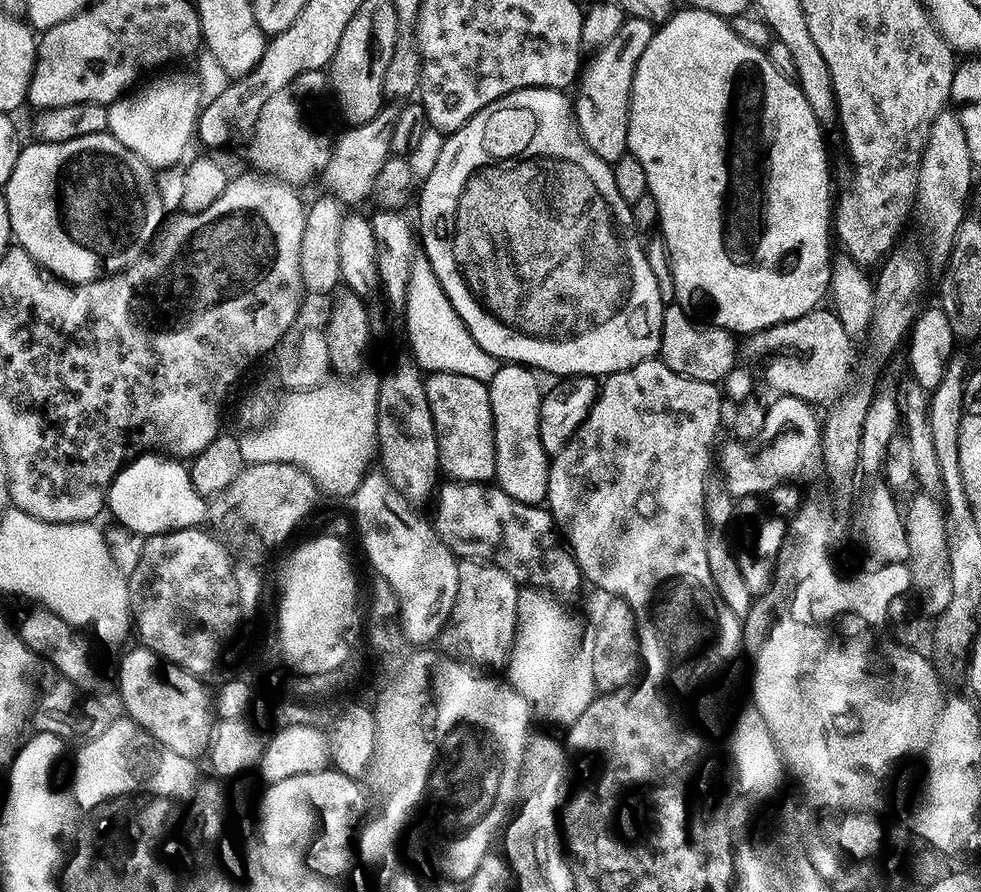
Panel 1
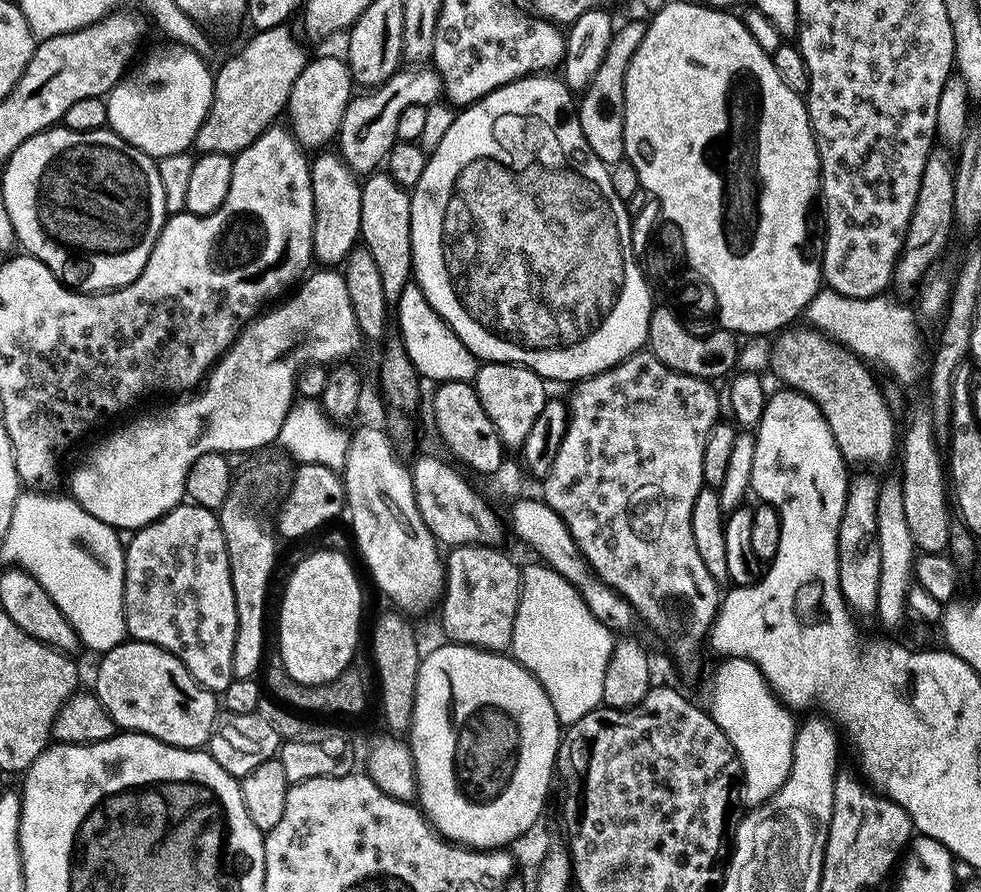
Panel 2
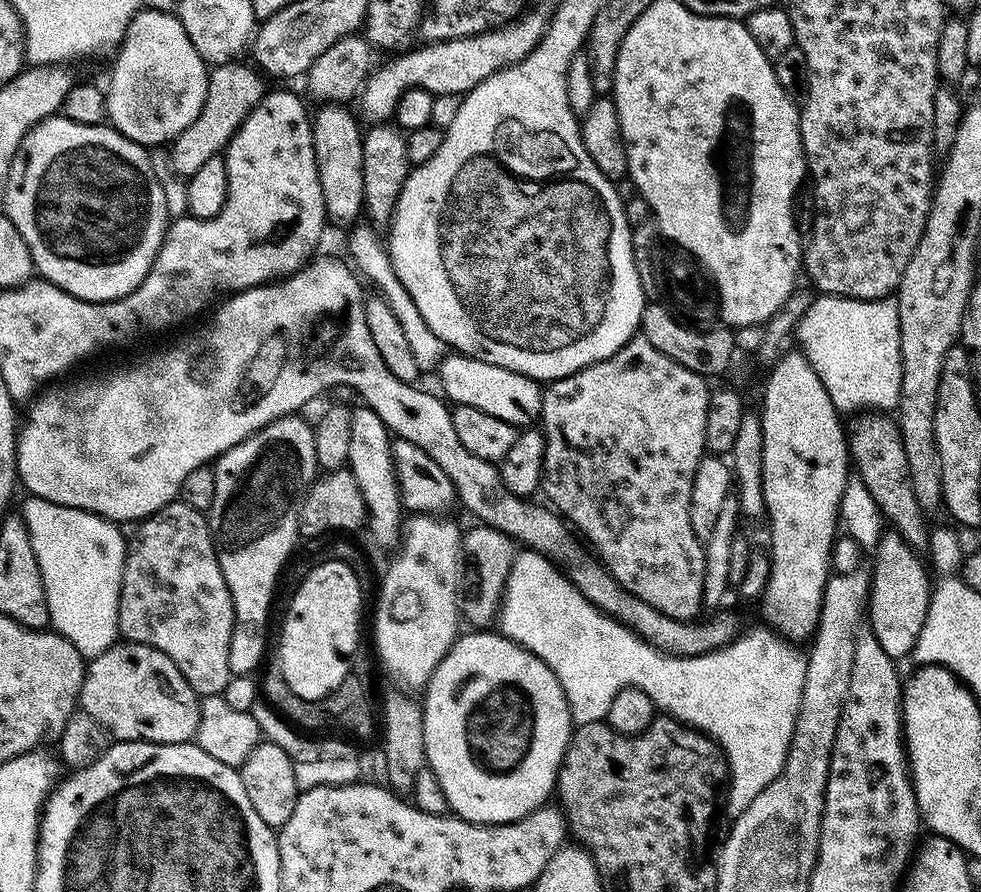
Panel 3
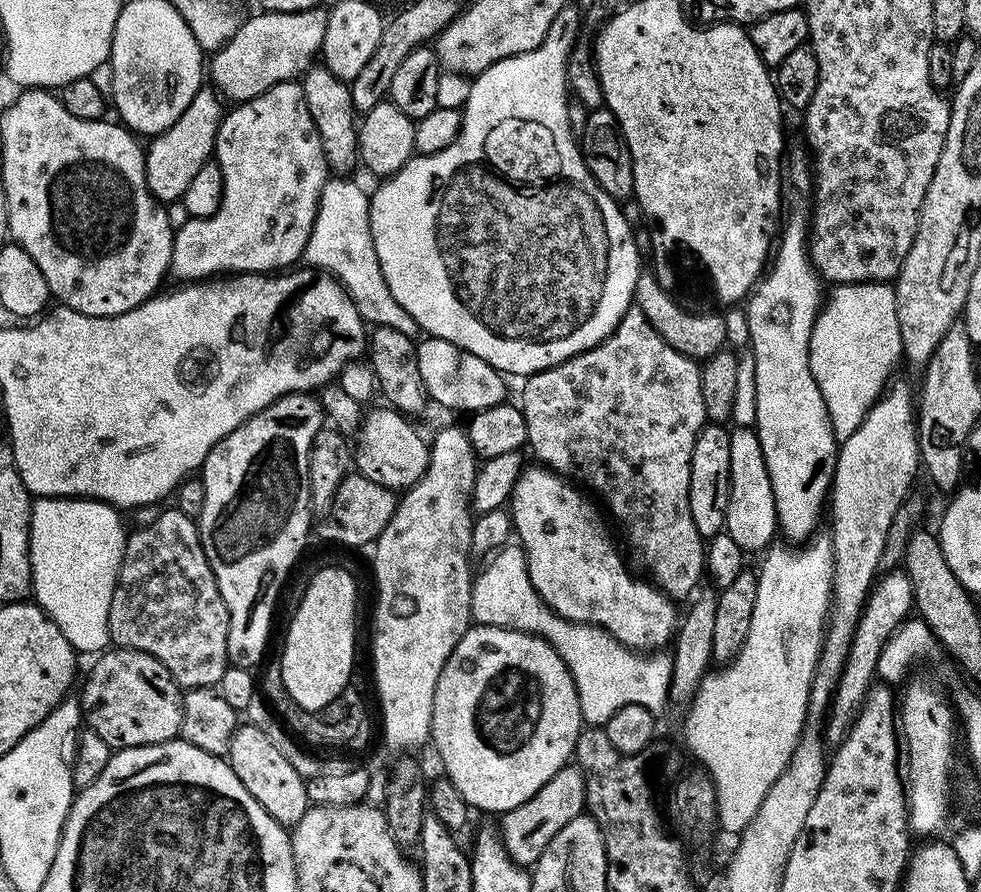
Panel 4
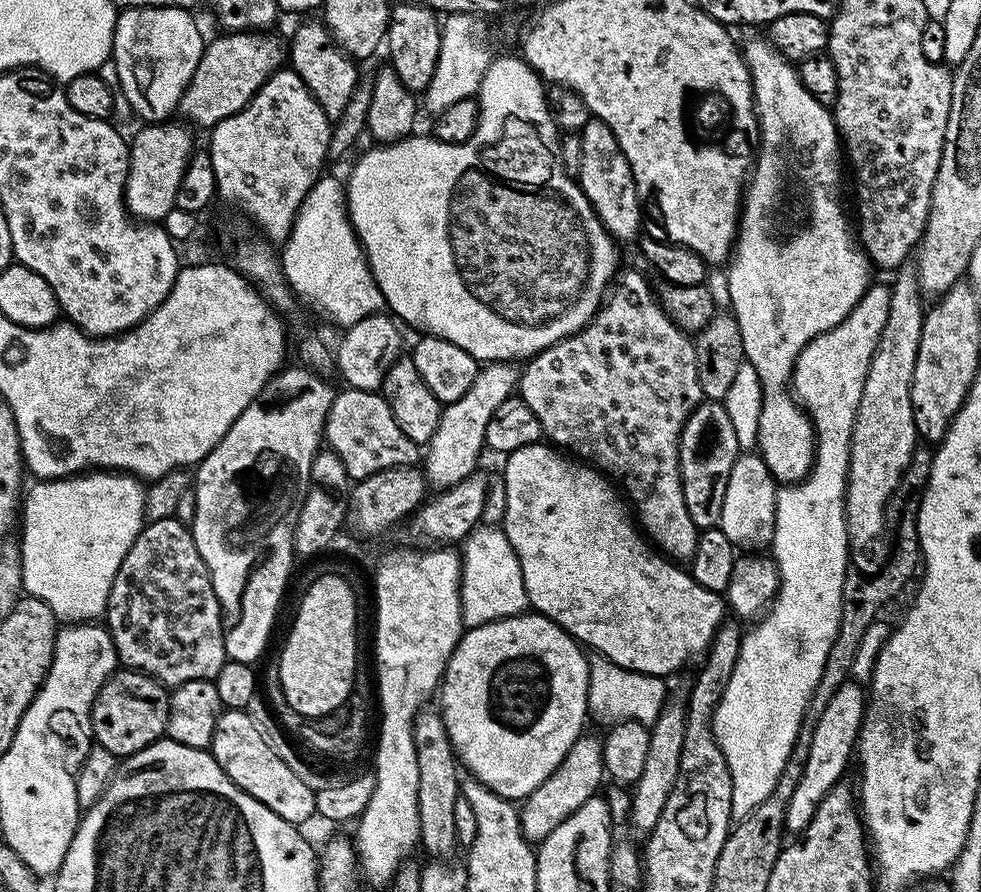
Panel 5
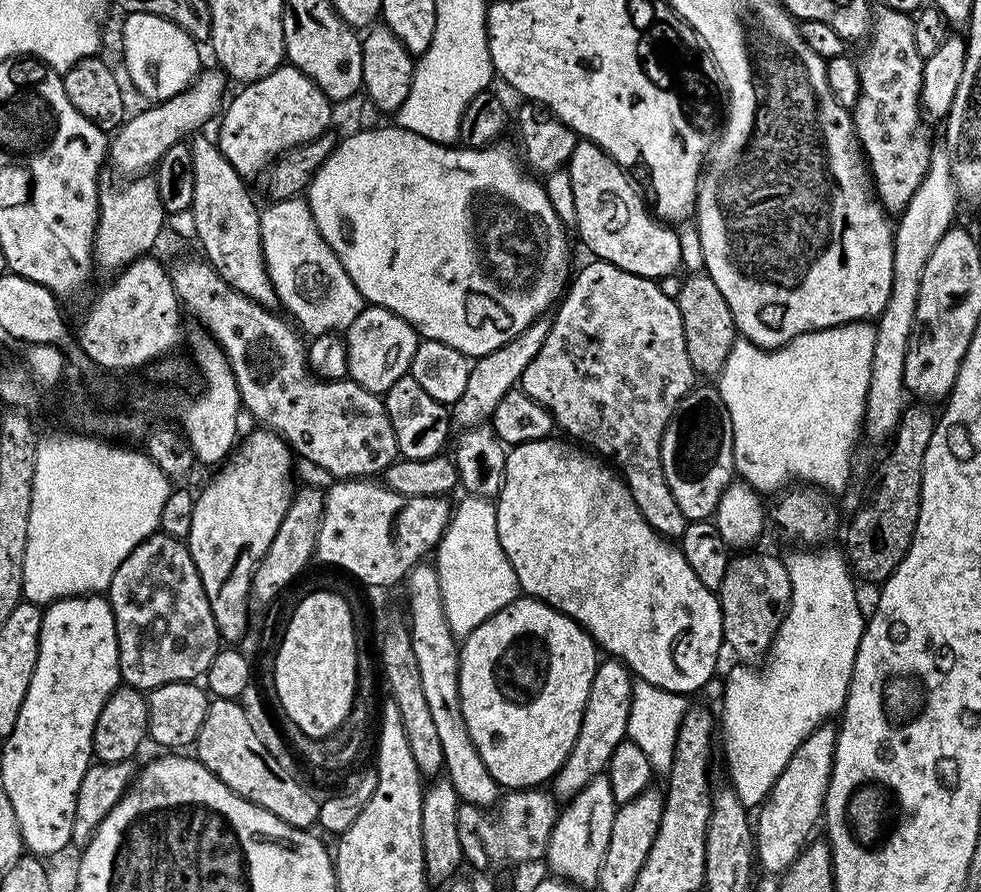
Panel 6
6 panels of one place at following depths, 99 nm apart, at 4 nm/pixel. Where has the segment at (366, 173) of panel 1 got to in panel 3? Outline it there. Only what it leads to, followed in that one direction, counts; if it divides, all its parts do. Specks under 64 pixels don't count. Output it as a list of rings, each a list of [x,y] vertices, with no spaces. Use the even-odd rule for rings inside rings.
[[[527,11],[515,22],[499,29],[480,32],[478,35],[442,40],[438,44],[421,43],[413,52],[401,51],[394,60],[388,61],[369,75],[359,93],[360,108],[368,122],[388,122],[395,117],[396,107],[404,94],[412,88],[421,88],[433,96],[459,96],[471,92],[501,68],[524,60],[540,44],[547,28],[547,15]]]

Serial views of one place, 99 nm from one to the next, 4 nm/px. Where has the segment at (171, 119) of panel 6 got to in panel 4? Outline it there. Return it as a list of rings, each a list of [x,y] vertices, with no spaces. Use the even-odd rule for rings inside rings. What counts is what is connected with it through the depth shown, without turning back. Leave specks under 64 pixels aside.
[[[317,6],[301,12],[265,12],[260,10],[257,13],[257,16],[252,16],[249,20],[247,17],[241,23],[240,28],[229,38],[227,44],[211,53],[210,80],[213,80],[211,83],[214,85],[215,91],[225,101],[239,102],[258,98],[258,94],[262,94],[282,82],[303,77],[304,73],[313,67],[315,60],[312,59],[317,59],[320,56],[320,47],[324,41],[326,22],[328,21],[328,13],[323,7]]]

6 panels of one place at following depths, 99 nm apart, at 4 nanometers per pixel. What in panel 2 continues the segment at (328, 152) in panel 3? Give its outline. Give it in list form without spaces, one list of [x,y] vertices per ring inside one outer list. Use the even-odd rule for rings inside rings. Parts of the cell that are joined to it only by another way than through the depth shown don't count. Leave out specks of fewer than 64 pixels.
[[[324,150],[313,155],[310,167],[312,170],[312,193],[314,194],[312,254],[317,265],[340,266],[347,261],[352,249],[357,247],[360,240],[361,181],[358,179],[357,173],[352,171],[349,164],[341,158],[339,151],[336,150]]]

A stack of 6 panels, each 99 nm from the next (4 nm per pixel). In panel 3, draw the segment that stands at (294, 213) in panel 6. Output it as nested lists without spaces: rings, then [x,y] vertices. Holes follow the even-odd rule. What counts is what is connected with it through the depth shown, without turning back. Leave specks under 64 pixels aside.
[[[356,226],[351,229],[351,232],[353,231],[352,237],[348,240],[349,254],[347,253],[347,255],[350,257],[355,271],[369,285],[371,285],[370,283],[376,284],[375,291],[383,296],[384,301],[390,306],[390,310],[394,310],[394,315],[398,317],[398,323],[402,325],[402,330],[406,333],[407,340],[410,341],[410,350],[413,351],[414,359],[418,361],[420,369],[435,369],[445,355],[446,346],[436,337],[434,330],[430,330],[430,326],[426,326],[422,314],[418,314],[418,306],[414,306],[414,298],[410,298],[406,286],[402,286],[402,282],[392,265],[392,259],[388,257],[388,249],[382,243],[381,237],[379,240],[371,232],[371,230],[373,231],[371,227],[368,227],[369,229],[360,227]]]

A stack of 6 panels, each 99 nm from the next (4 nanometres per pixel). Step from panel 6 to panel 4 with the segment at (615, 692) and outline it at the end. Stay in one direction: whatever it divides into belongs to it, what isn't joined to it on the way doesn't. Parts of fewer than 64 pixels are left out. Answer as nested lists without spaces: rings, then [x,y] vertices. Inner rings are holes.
[[[565,766],[534,794],[522,806],[503,813],[499,817],[500,832],[505,851],[511,857],[513,863],[521,866],[535,865],[536,859],[546,850],[546,846],[571,820],[576,819],[585,811],[584,799],[584,774],[576,766]]]

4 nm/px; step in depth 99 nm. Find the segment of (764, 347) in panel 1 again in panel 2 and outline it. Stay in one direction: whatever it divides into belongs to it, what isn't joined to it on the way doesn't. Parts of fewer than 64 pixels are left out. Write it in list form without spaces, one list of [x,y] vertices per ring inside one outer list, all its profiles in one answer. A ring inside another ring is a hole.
[[[808,326],[795,328],[781,331],[775,337],[776,345],[767,353],[771,374],[784,383],[781,385],[809,396],[816,403],[849,465],[864,464],[860,466],[877,470],[891,460],[893,463],[898,452],[898,424],[896,428],[893,405],[884,396],[884,388],[876,385],[873,369],[843,344],[829,340],[823,332]]]

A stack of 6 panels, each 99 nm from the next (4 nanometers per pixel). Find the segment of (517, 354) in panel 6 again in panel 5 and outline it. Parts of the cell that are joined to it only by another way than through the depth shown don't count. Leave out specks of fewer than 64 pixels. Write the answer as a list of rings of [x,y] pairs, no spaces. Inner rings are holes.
[[[488,362],[477,371],[474,382],[462,398],[444,404],[440,409],[438,430],[426,446],[422,456],[422,471],[431,487],[436,490],[453,488],[471,472],[477,471],[480,455],[485,455],[486,426],[494,415],[494,410],[506,402],[518,388],[521,369],[512,362]]]

